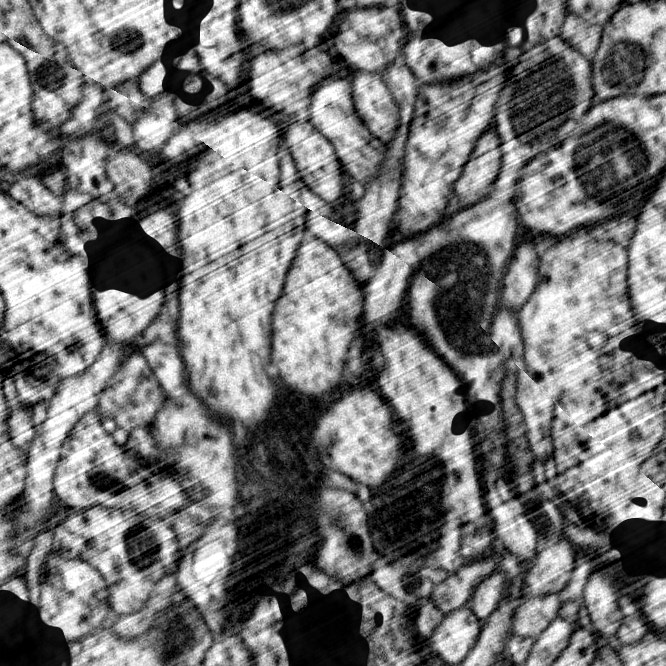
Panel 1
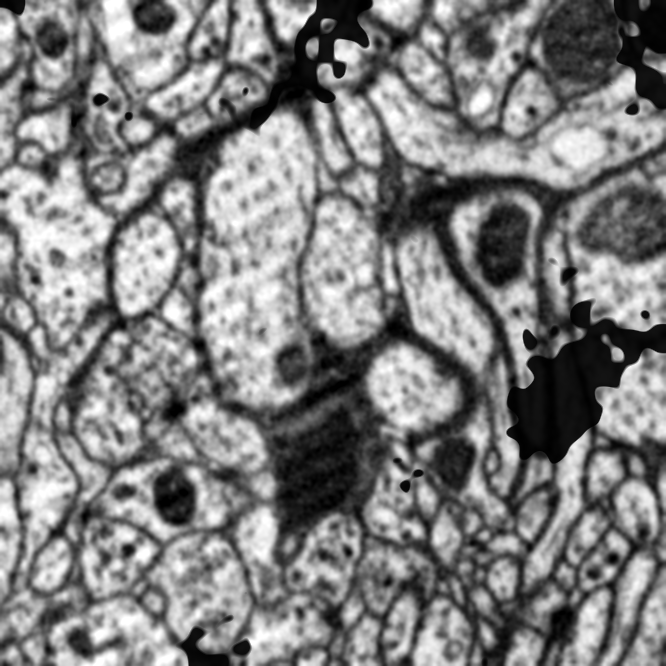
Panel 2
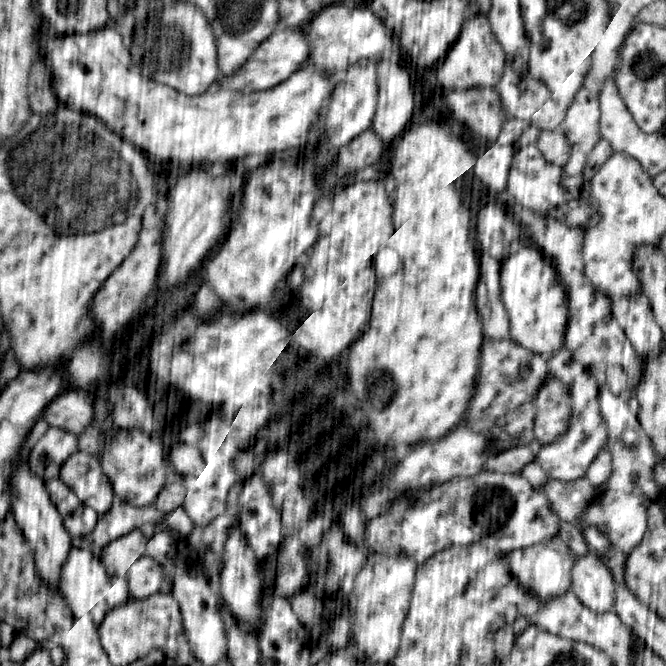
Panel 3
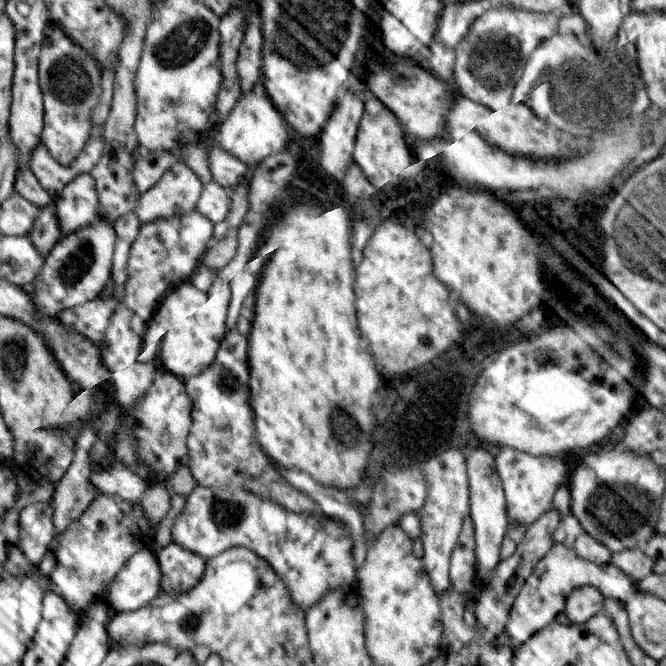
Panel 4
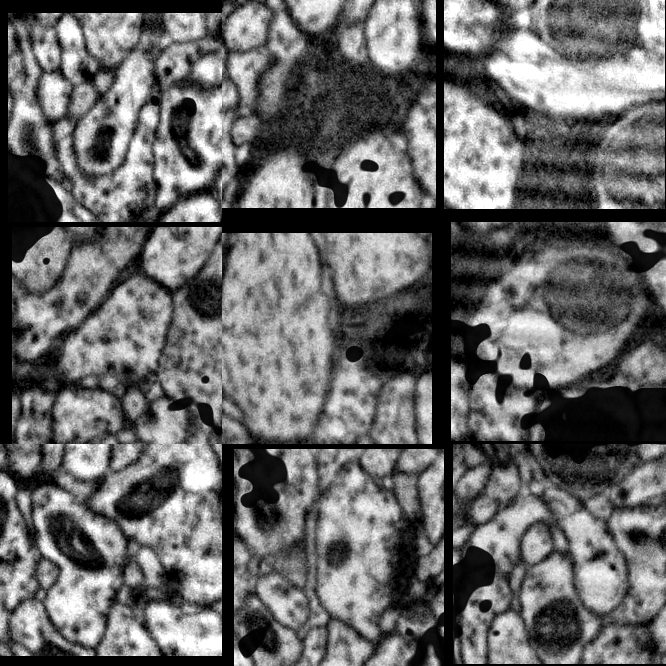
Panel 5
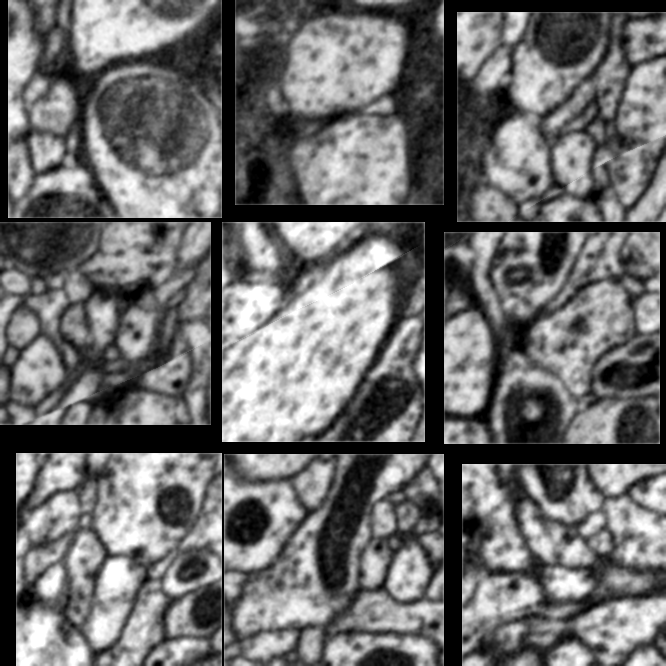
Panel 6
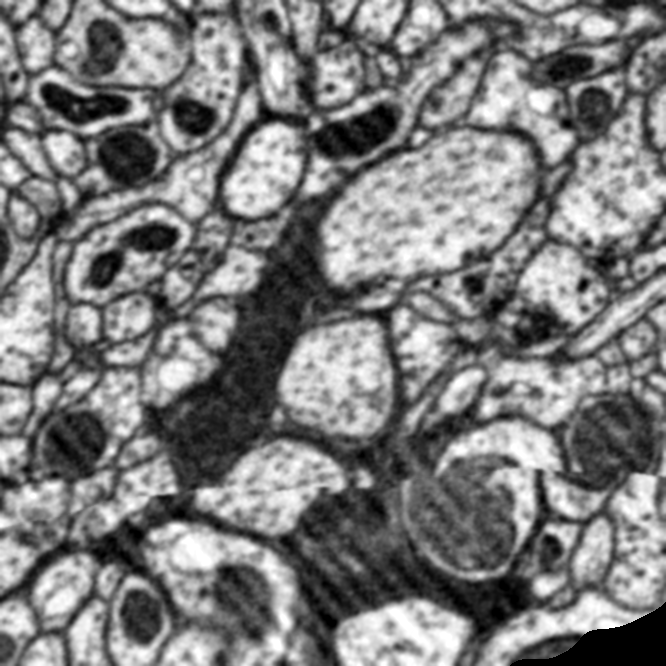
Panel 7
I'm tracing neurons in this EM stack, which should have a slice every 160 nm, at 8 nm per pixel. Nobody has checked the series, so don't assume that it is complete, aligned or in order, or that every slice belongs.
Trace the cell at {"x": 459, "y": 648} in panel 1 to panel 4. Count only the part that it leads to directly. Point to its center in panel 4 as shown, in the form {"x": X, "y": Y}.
{"x": 584, "y": 603}

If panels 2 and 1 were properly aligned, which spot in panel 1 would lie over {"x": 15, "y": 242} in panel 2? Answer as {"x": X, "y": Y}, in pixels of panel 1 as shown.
{"x": 6, "y": 269}

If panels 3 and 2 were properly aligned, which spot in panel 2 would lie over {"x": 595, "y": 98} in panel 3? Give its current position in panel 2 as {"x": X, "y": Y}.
{"x": 107, "y": 67}

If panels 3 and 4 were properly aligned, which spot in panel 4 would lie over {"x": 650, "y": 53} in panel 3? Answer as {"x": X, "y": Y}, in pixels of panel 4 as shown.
{"x": 55, "y": 80}

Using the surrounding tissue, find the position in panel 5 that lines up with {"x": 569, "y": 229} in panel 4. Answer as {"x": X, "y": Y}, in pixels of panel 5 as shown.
{"x": 547, "y": 161}

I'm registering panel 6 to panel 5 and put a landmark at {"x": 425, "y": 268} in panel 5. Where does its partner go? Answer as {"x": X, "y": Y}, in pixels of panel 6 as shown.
{"x": 301, "y": 176}

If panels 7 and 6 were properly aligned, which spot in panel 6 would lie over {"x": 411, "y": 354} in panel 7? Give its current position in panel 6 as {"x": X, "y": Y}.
{"x": 253, "y": 229}

